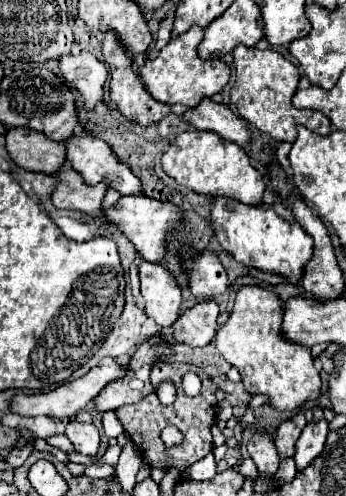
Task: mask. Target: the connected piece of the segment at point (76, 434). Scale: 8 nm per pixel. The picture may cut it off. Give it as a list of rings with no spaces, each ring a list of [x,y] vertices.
[[[69,421],[65,435],[69,437],[69,441],[73,443],[77,453],[95,455],[97,449],[99,449],[99,431],[93,423],[85,425],[85,423],[79,423],[79,421]]]

